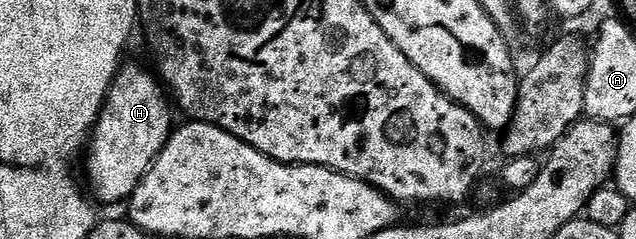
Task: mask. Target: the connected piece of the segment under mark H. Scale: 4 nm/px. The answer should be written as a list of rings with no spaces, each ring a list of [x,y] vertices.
[[[124,63],[115,73],[115,81],[112,82],[107,97],[103,99],[103,108],[99,111],[99,118],[95,121],[94,128],[91,129],[89,147],[85,152],[87,180],[91,183],[90,195],[103,204],[115,204],[118,200],[126,201],[135,191],[136,185],[143,180],[146,172],[150,170],[151,163],[159,156],[159,151],[167,145],[167,139],[171,137],[172,105],[169,103],[169,96],[164,85],[152,73],[151,76],[139,64]]]

